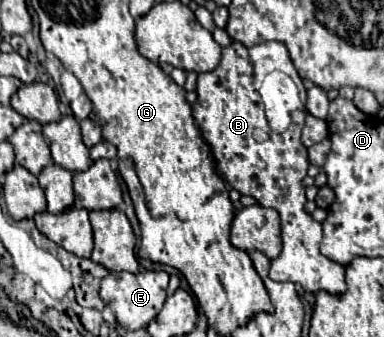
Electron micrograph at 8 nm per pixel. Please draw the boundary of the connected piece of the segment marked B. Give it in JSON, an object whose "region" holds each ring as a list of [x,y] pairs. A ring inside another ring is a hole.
{"region":[[[233,41],[229,47],[223,47],[223,57],[217,69],[211,73],[201,73],[197,77],[197,103],[193,105],[193,117],[203,133],[203,139],[211,145],[217,169],[225,181],[241,195],[253,195],[259,205],[279,211],[283,251],[271,261],[269,277],[273,281],[299,283],[305,291],[311,293],[317,293],[321,289],[329,293],[343,293],[347,289],[345,267],[337,261],[331,261],[319,251],[323,233],[321,223],[305,211],[307,199],[303,179],[307,177],[309,169],[307,147],[301,143],[305,111],[295,113],[293,123],[285,133],[271,131],[265,119],[263,101],[257,89],[261,87],[265,75],[273,69],[287,73],[297,83],[299,93],[305,93],[301,77],[295,71],[283,43],[267,41],[245,47],[243,43]]]}

